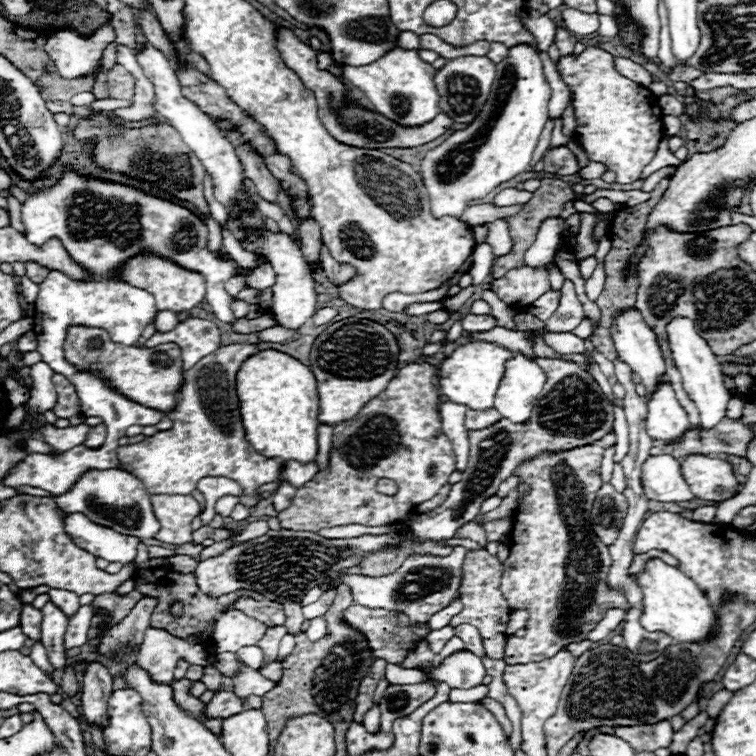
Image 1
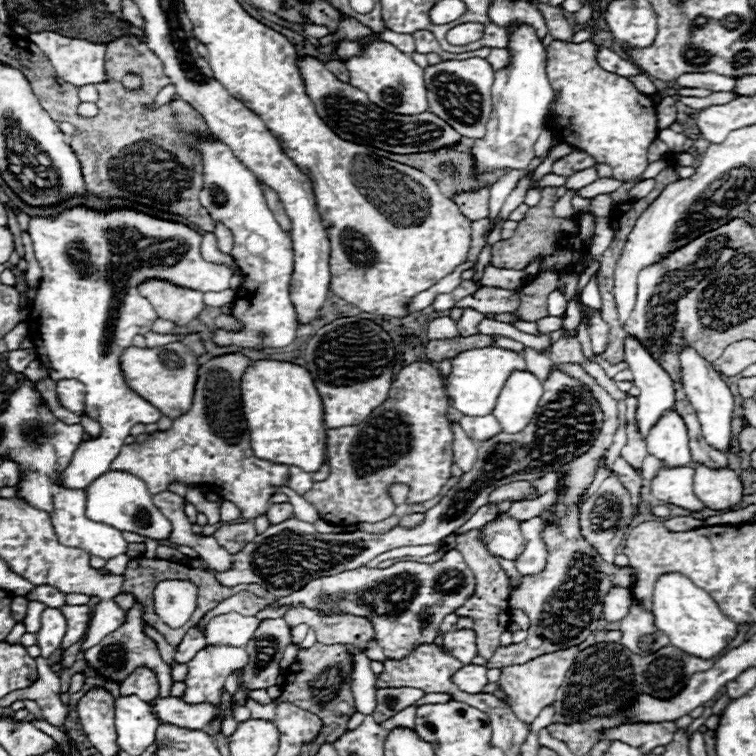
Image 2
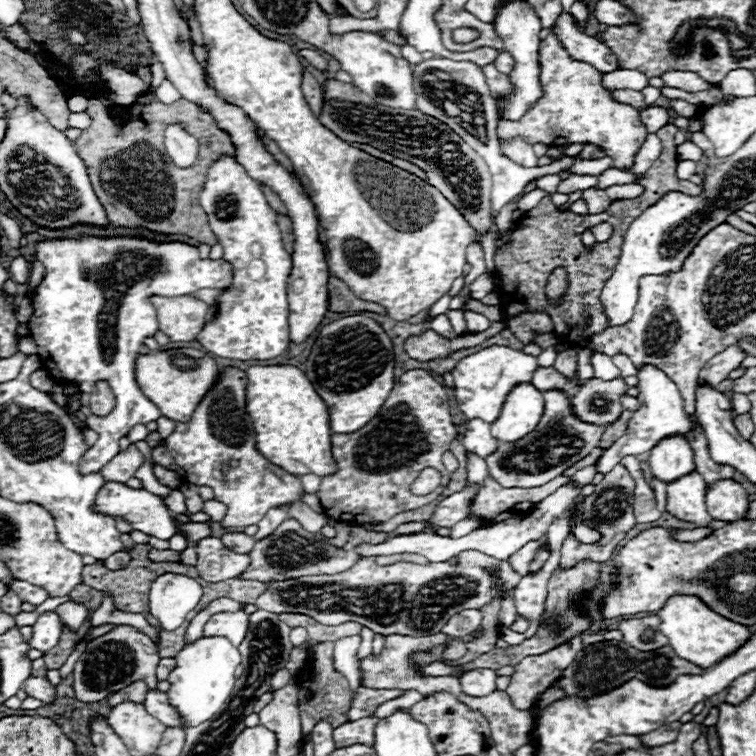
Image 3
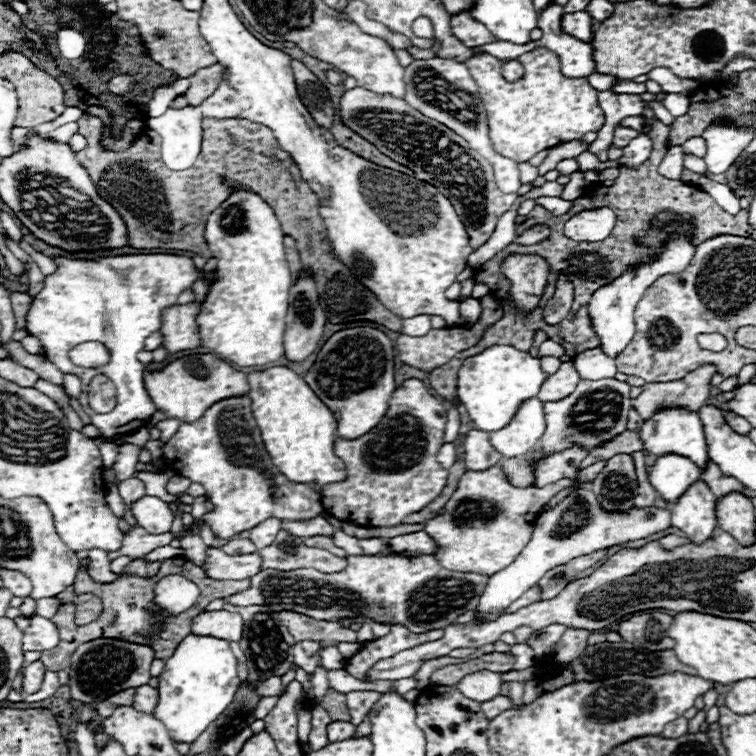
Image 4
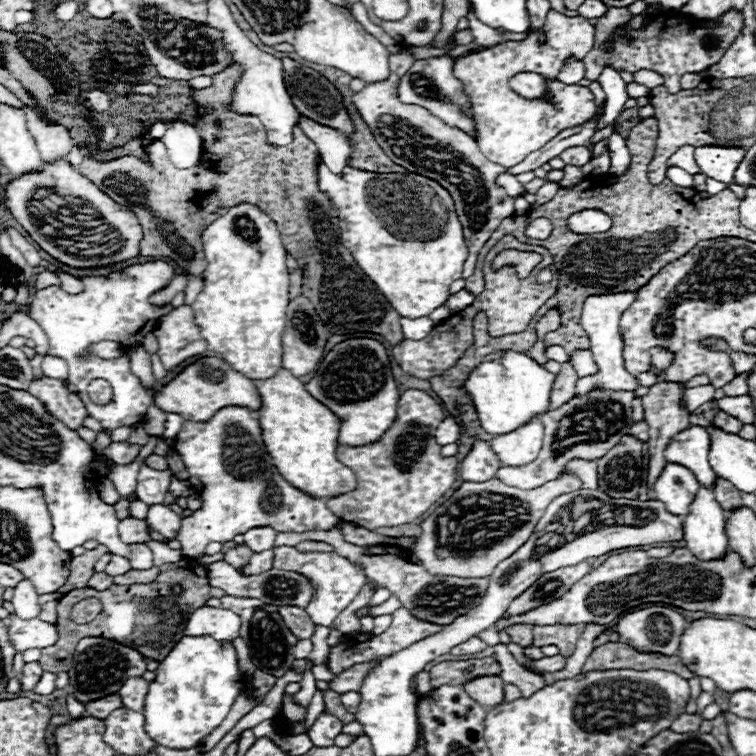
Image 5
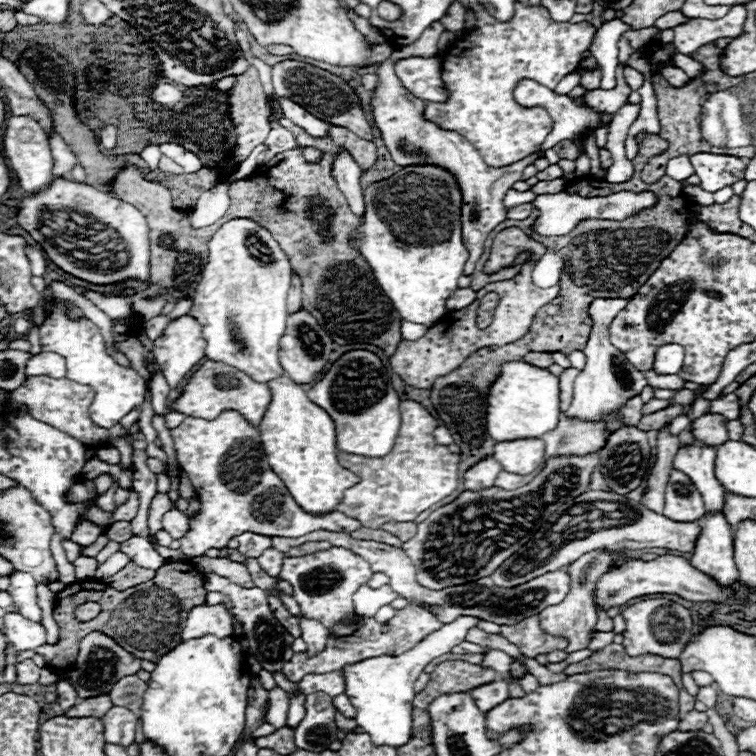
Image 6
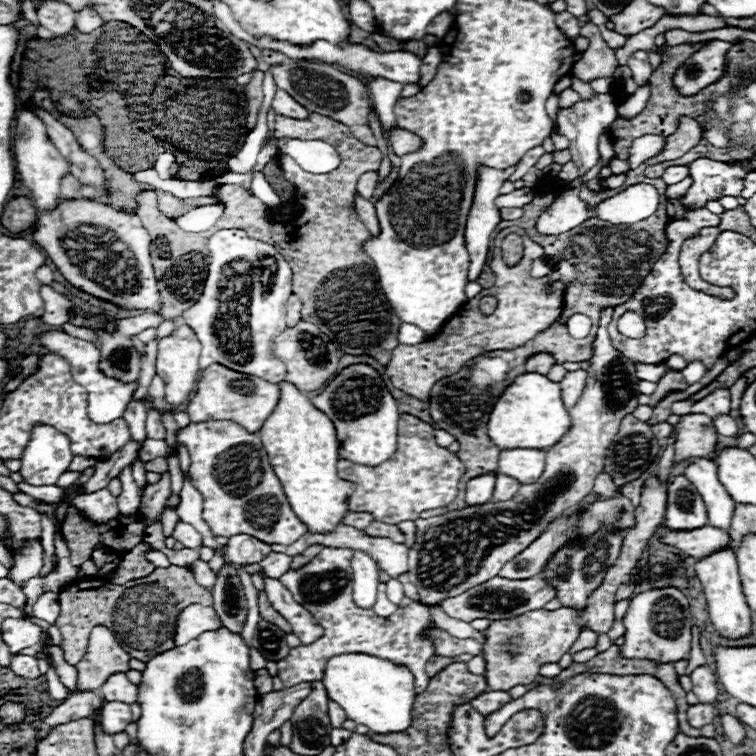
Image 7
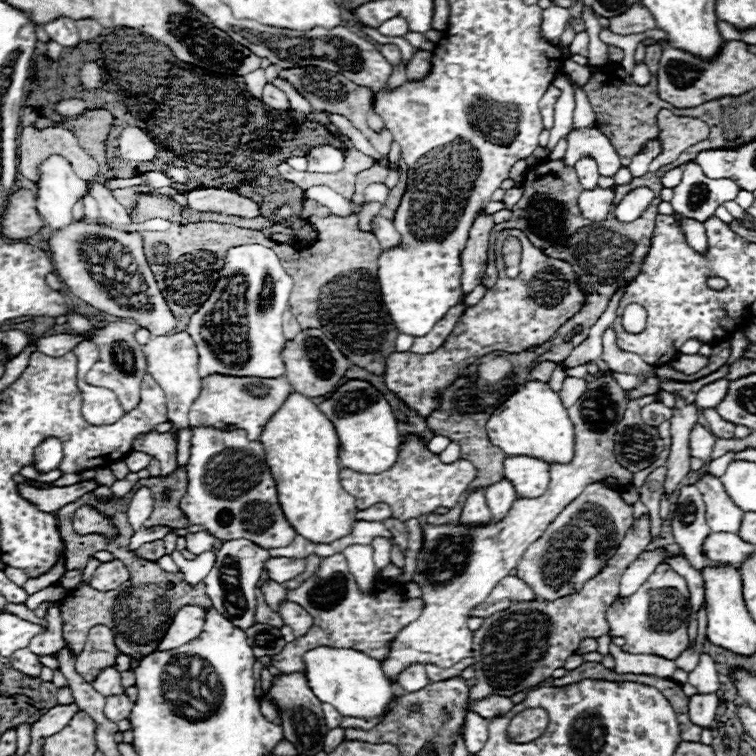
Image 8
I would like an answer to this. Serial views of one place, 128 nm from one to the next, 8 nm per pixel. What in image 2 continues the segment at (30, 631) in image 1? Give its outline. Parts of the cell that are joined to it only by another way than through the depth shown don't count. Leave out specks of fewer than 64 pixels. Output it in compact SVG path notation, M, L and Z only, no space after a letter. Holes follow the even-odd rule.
M14 596L12 612L14 612L14 620L16 622L24 622L24 618L26 618L26 606L28 606L28 600L22 600L22 596Z

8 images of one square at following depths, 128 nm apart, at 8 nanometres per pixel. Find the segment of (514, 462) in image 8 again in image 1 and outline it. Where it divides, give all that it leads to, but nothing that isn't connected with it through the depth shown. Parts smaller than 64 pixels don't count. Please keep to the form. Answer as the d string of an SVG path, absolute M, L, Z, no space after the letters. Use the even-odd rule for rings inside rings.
M514 354L506 362L506 372L502 384L498 386L494 408L502 412L514 424L530 418L534 402L546 384L546 372L538 366L536 358L526 358L524 354Z

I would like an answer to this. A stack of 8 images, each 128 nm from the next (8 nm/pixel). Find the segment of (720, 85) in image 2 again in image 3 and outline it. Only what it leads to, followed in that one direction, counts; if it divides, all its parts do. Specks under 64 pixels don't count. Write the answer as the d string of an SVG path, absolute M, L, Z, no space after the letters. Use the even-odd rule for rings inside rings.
M666 72L662 76L662 80L666 82L666 86L680 88L680 90L686 90L686 92L700 92L700 90L710 90L710 88L720 86L720 84L706 82L702 76L696 76L694 72Z

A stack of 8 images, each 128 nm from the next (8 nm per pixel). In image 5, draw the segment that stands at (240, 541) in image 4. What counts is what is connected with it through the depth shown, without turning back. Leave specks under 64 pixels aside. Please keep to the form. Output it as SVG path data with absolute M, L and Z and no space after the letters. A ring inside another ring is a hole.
M238 544L238 546L230 548L230 550L224 554L224 560L226 560L228 564L232 564L236 570L240 570L240 568L244 568L244 566L248 564L248 560L250 560L252 554L254 554L254 552L252 552L246 544Z

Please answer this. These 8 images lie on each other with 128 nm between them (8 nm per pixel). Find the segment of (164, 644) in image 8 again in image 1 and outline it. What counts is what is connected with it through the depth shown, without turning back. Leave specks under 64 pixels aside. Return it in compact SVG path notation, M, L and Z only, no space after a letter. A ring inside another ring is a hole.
M230 610L224 612L214 626L212 648L216 654L238 652L242 646L258 644L258 640L266 634L266 630L268 628L260 620L250 618L240 610Z

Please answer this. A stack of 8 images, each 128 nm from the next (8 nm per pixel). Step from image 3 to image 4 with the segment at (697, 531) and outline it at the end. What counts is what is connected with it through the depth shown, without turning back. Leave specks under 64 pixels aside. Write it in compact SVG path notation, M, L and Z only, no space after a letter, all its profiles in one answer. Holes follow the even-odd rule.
M667 535L660 539L660 544L666 550L671 550L676 546L681 546L689 543L691 543L691 540L689 538L680 537L677 535Z

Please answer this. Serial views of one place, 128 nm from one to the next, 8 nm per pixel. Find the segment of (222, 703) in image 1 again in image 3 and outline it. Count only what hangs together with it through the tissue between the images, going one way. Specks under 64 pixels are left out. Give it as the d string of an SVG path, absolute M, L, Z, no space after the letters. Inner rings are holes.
M150 690L146 694L146 700L144 700L144 706L146 710L156 718L160 720L162 724L170 726L170 728L182 728L182 716L178 714L178 710L168 702L168 696L160 690Z

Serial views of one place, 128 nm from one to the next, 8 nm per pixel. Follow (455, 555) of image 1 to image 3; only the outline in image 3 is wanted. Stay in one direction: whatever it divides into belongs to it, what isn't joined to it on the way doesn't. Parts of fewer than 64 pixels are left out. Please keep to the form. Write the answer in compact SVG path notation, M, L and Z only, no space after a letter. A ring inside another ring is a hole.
M462 552L458 564L446 560L430 564L396 562L390 566L378 566L374 556L370 556L340 574L304 576L298 580L268 584L266 592L254 604L256 608L274 614L306 614L320 624L330 626L358 622L382 636L428 636L438 634L450 616L468 608L480 608L494 598L494 584L484 572L484 566L492 564L494 560L480 552Z

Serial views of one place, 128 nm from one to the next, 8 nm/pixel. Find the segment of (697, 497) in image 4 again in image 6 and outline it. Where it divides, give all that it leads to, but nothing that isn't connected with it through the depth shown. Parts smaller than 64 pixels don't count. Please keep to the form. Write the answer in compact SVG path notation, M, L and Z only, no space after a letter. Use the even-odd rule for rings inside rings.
M722 514L702 516L696 524L700 526L700 536L696 540L690 564L714 576L720 584L732 584L738 580L740 576L734 564L732 526Z

